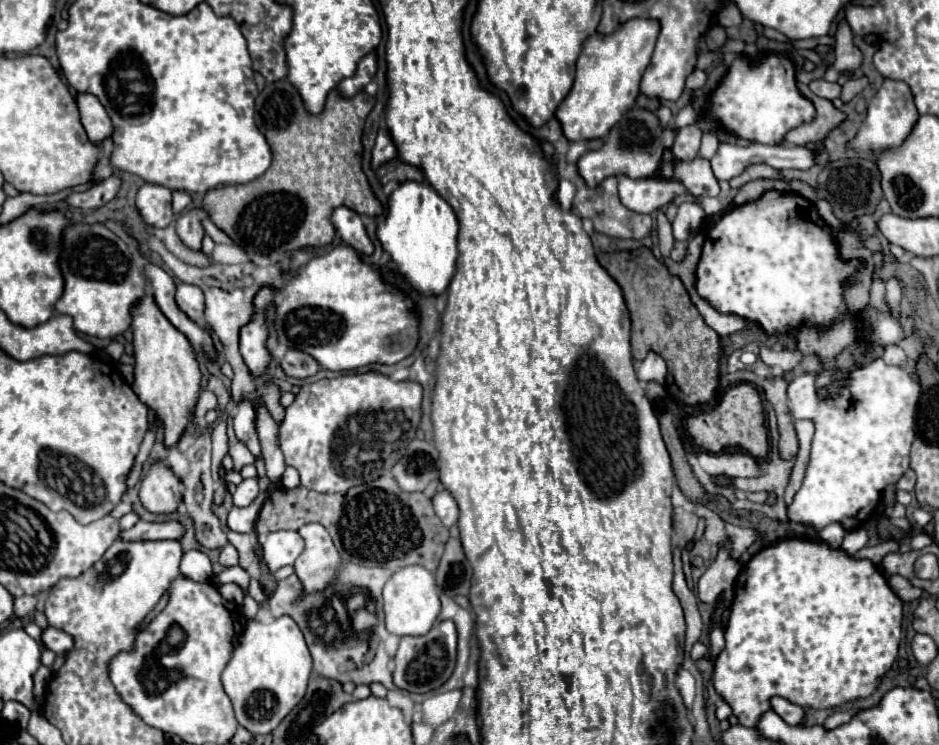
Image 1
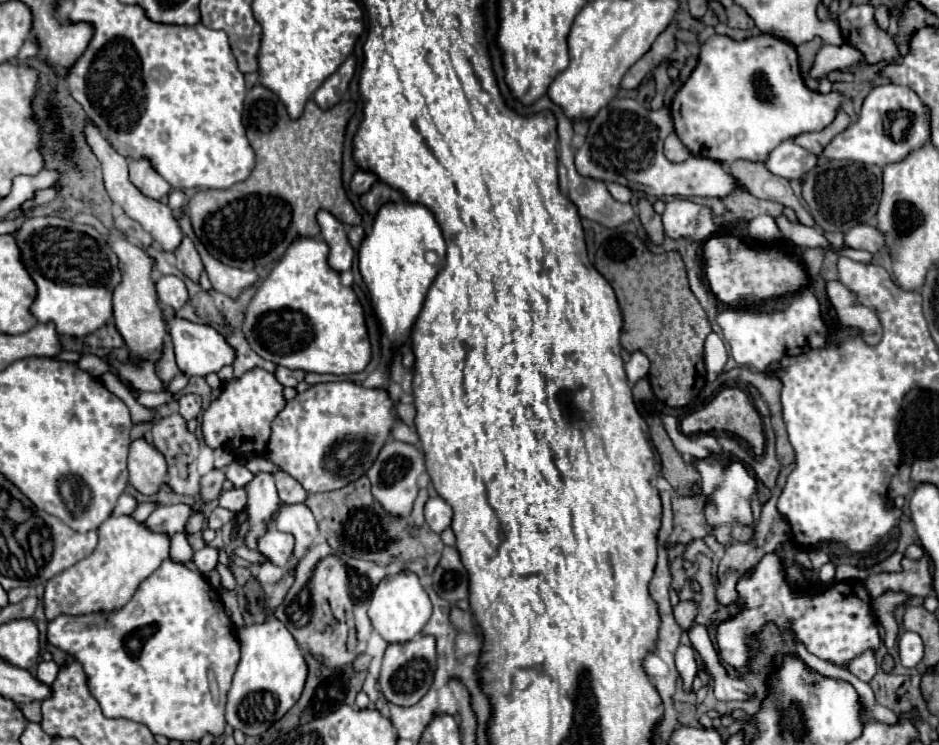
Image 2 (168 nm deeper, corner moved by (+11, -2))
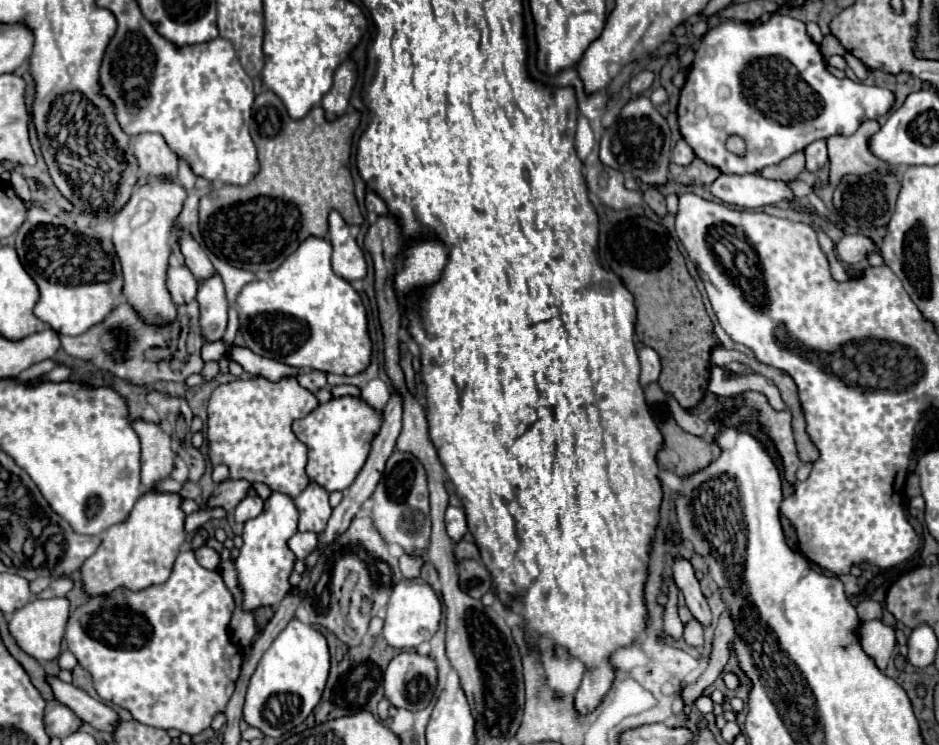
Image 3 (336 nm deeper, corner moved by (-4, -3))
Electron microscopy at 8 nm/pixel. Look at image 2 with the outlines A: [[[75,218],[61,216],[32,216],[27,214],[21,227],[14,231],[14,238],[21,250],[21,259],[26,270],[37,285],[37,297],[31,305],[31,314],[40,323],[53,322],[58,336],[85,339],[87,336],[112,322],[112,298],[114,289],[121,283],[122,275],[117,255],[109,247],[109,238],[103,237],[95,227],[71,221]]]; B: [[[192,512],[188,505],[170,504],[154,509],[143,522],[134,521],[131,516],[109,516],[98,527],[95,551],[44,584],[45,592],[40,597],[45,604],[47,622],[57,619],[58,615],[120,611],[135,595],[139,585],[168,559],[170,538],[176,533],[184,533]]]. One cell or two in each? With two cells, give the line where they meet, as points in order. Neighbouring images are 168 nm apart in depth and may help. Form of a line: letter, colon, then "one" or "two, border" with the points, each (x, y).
A: one
B: two, border (142, 522), (149, 530), (159, 531), (170, 537)

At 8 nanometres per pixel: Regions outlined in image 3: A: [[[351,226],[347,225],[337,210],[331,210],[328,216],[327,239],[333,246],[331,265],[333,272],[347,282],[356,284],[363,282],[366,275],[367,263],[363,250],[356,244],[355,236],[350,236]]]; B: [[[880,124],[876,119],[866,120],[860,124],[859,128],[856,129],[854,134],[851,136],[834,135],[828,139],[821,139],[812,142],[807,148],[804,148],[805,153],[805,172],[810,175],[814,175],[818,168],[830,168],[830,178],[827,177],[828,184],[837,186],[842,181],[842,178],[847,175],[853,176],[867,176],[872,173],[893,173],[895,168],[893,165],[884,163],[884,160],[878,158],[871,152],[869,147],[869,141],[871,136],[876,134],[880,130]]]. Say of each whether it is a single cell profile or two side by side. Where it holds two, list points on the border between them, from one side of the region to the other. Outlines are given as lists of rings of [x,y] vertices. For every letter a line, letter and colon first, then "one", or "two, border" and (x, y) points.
A: one
B: two, border (826, 139), (827, 153), (827, 166)

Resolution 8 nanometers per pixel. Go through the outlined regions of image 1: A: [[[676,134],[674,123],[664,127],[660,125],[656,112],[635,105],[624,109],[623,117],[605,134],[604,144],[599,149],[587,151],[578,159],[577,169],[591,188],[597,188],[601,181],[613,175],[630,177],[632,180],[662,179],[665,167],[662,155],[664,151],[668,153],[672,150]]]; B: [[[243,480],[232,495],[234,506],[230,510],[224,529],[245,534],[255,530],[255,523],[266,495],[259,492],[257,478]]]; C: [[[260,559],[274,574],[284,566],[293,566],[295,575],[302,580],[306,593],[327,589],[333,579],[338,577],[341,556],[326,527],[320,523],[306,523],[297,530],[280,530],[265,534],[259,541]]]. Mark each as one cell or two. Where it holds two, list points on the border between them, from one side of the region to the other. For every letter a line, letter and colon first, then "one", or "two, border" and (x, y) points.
A: one
B: two, border (260, 493), (246, 506), (234, 506)
C: two, border (297, 529), (303, 539), (304, 546), (293, 562), (293, 566)

